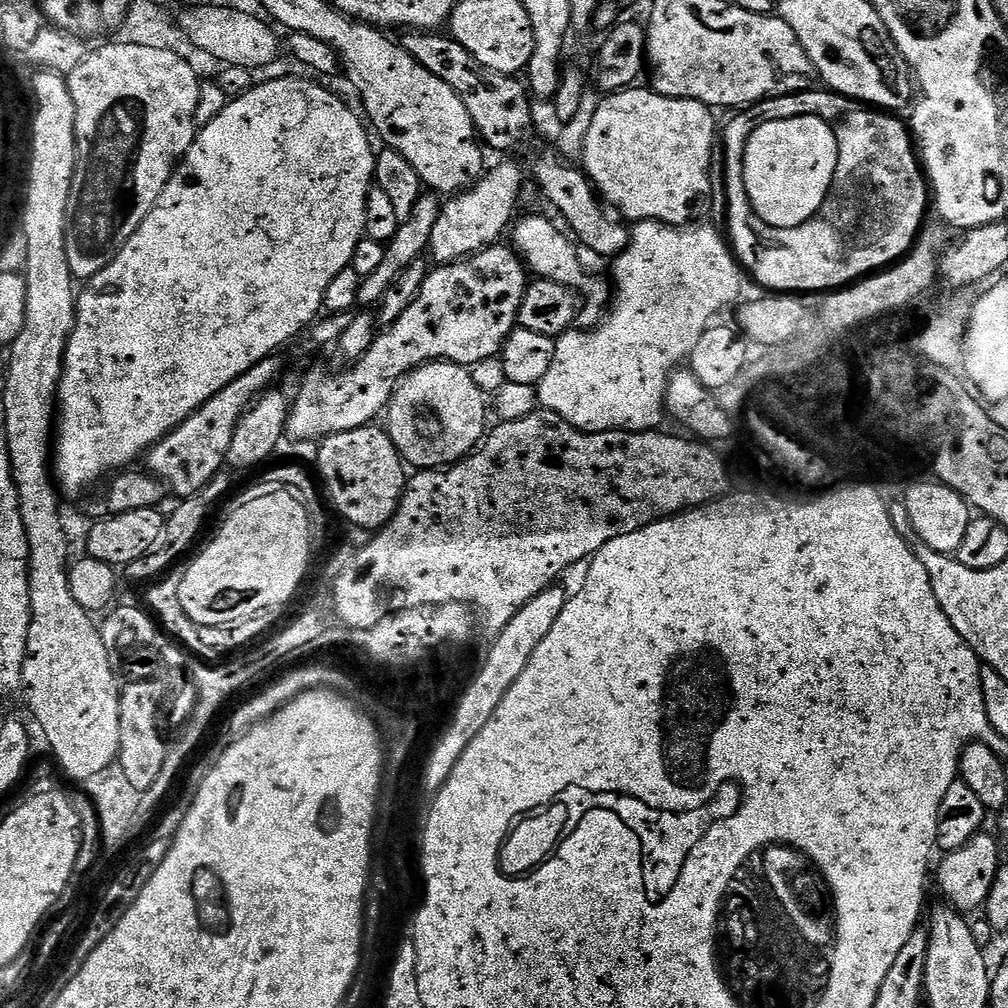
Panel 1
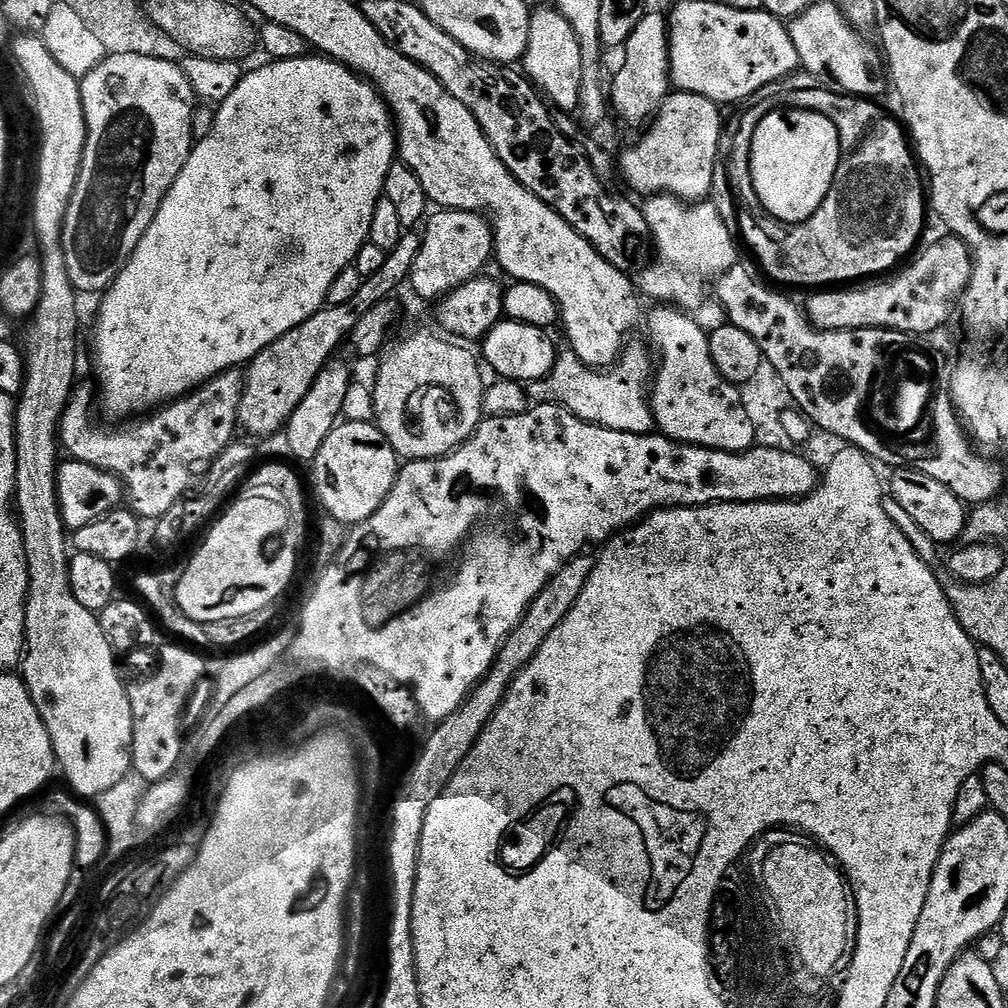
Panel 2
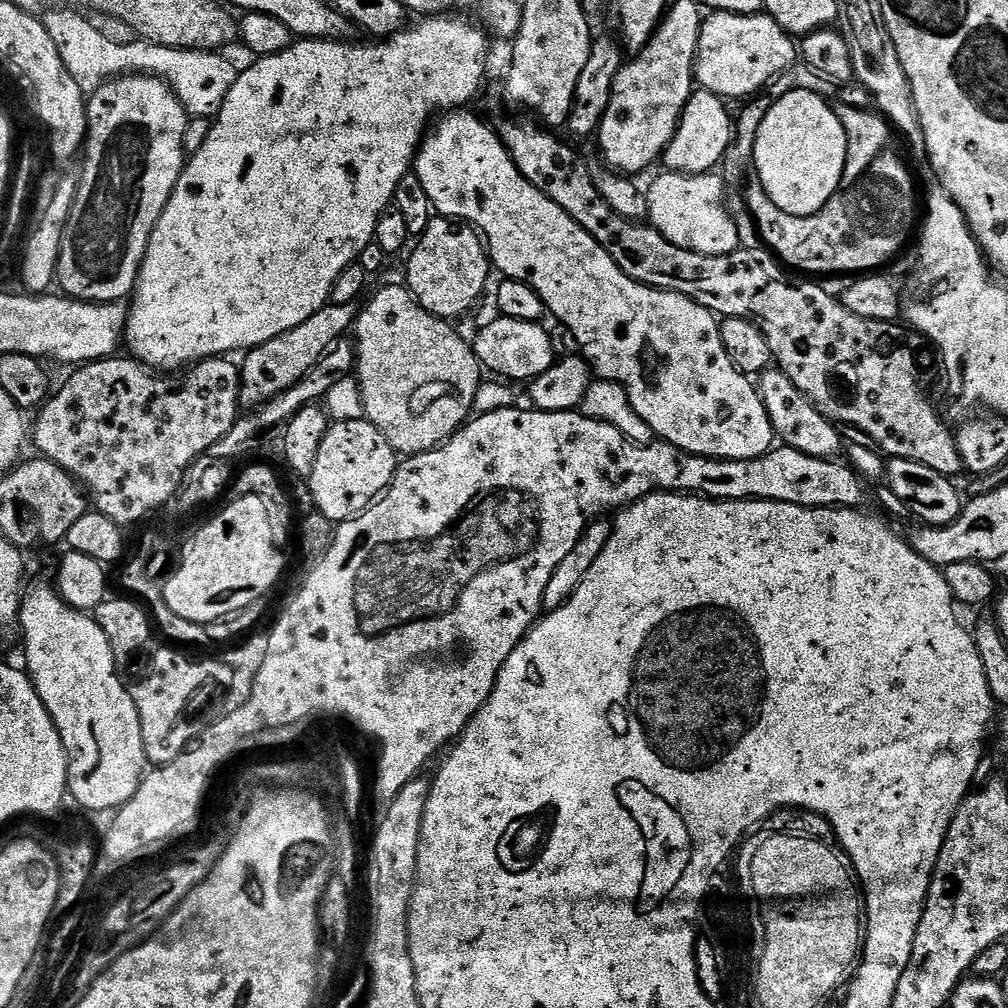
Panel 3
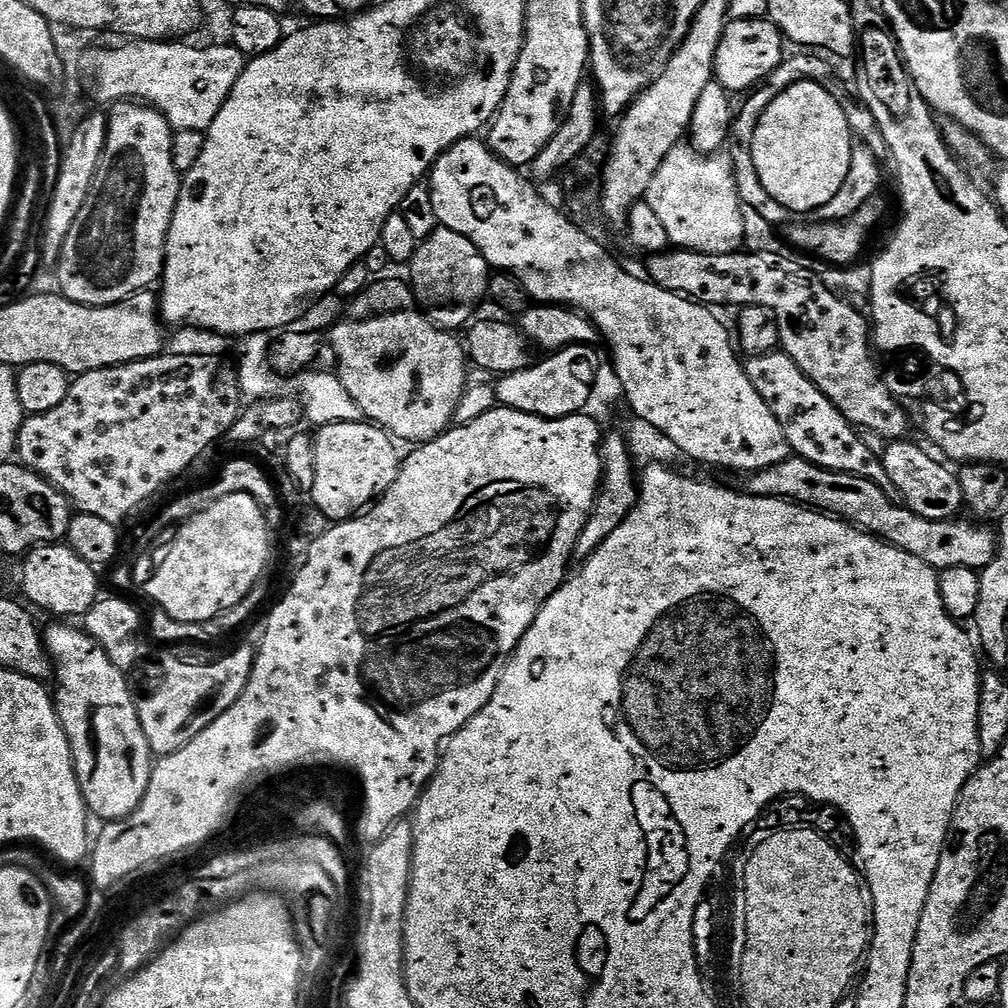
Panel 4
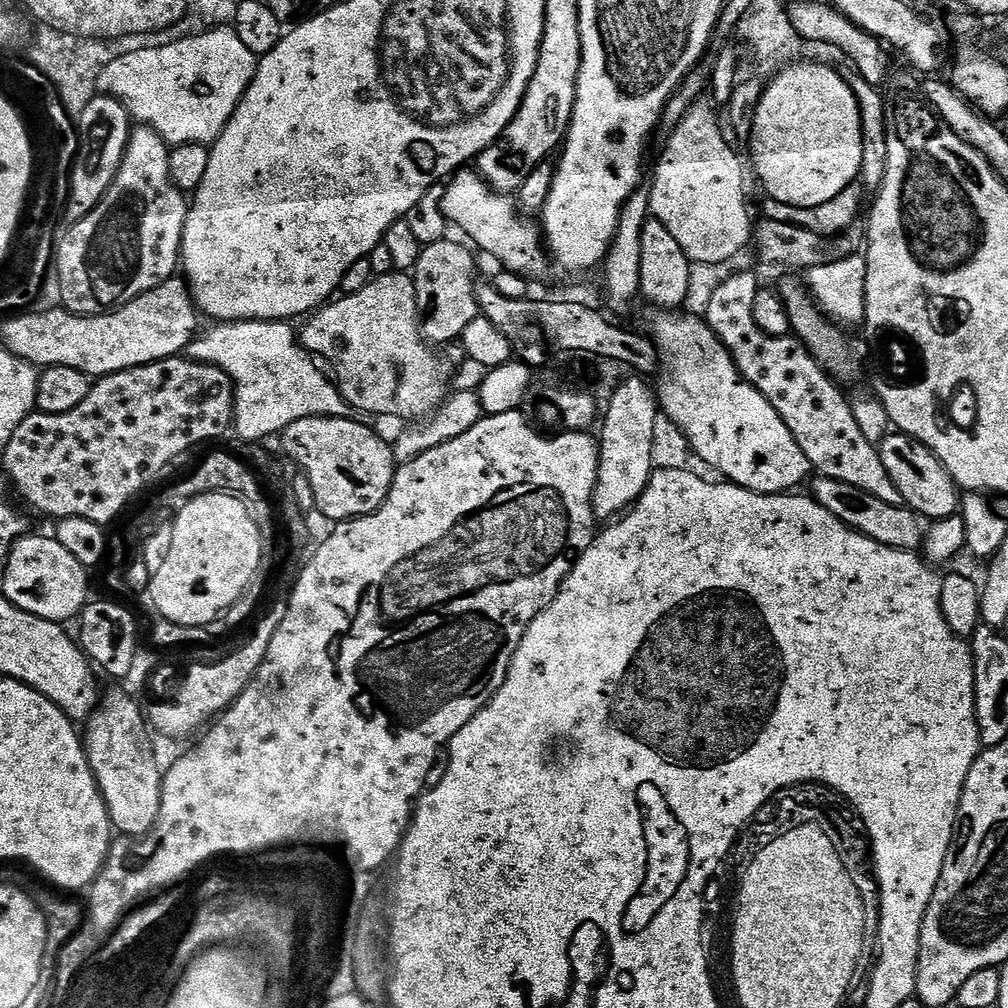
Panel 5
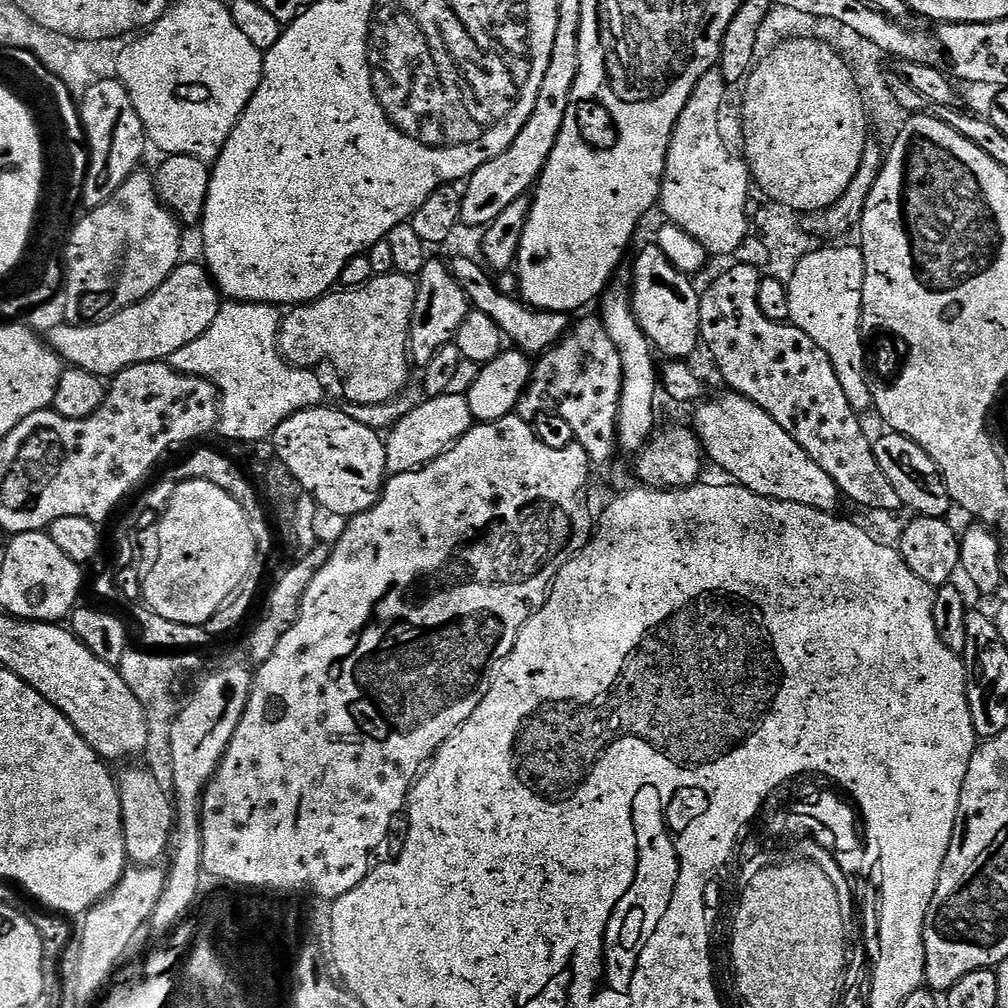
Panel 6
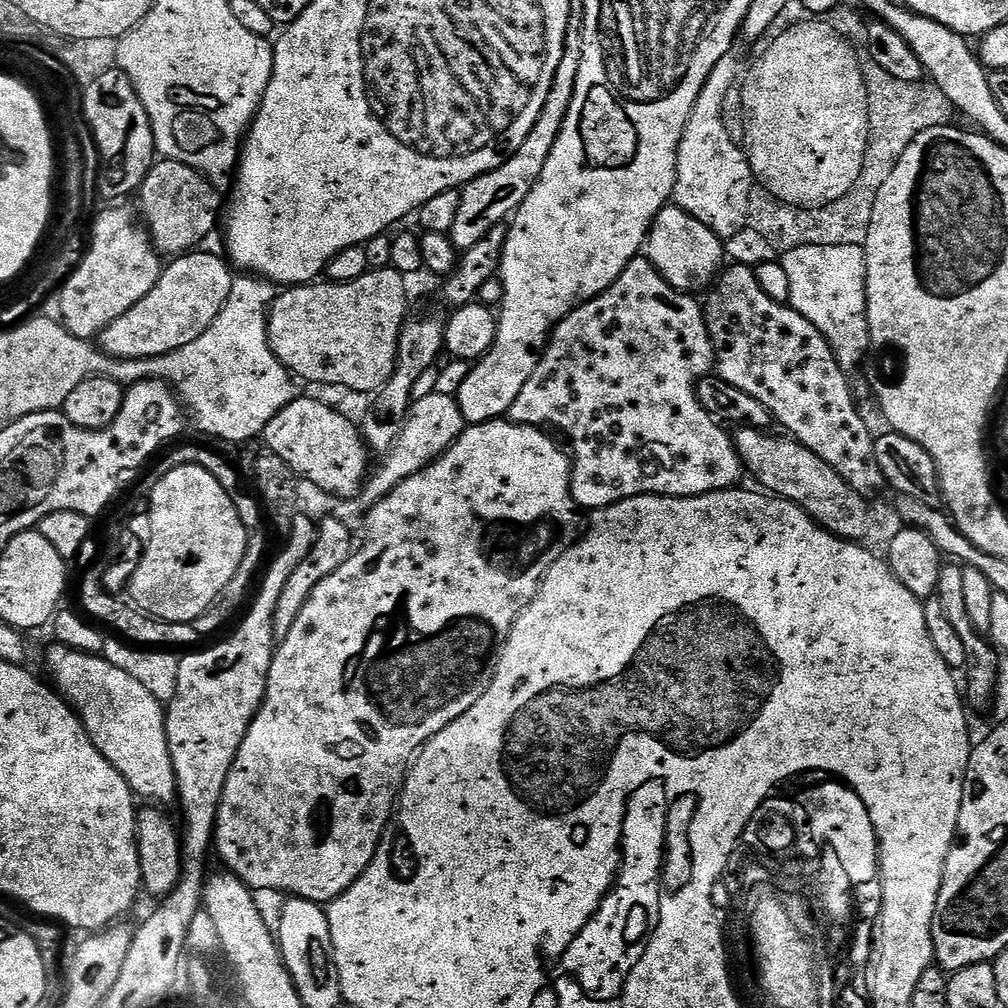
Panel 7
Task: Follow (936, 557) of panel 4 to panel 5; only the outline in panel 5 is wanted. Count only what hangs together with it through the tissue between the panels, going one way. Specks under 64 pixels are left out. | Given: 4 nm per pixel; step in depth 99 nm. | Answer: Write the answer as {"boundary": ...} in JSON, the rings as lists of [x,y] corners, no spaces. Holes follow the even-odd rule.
{"boundary":[[[817,475],[811,481],[810,495],[817,504],[834,514],[846,526],[850,526],[863,536],[874,538],[874,542],[882,542],[891,548],[901,548],[907,552],[916,552],[922,543],[922,520],[911,508],[882,502],[882,498],[874,498],[858,486],[850,486],[846,482],[838,482],[829,476]],[[816,479],[816,481],[814,481]]]}

